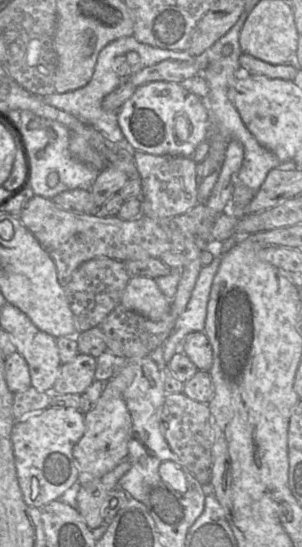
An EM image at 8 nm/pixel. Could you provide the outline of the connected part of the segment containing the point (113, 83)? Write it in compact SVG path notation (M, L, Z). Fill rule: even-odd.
M133 35L121 37L112 41L100 51L95 66L95 71L91 80L86 86L75 91L70 91L62 94L55 92L53 94L43 96L43 101L52 107L75 116L82 123L91 126L92 128L103 134L109 141L117 144L121 148L125 150L133 150L120 129L120 126L118 124L117 112L106 111L102 108L103 99L108 94L117 89L124 80L114 72L112 68L113 60L115 59L115 57L119 55L125 55L130 51L135 51L139 54L144 68L156 65L164 60L193 61L195 59L195 56L192 56L187 51L175 51L153 47L137 41L133 37Z

